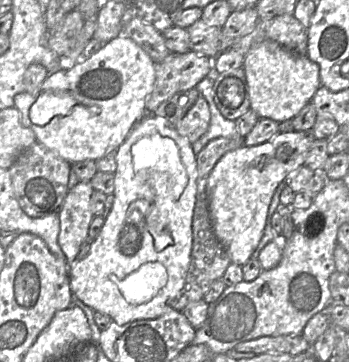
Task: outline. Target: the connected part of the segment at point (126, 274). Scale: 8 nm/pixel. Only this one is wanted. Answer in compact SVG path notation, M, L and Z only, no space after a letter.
M148 113L134 127L130 135L115 151L116 170L114 172L114 203L105 217L105 222L91 245L88 254L74 260L69 266L69 280L72 294L95 312L109 315L114 323L124 325L141 319L155 319L168 310L172 299L183 287L191 260L193 246L192 220L197 197L197 165L196 154L192 150L192 143L181 136L175 126L167 119Z

